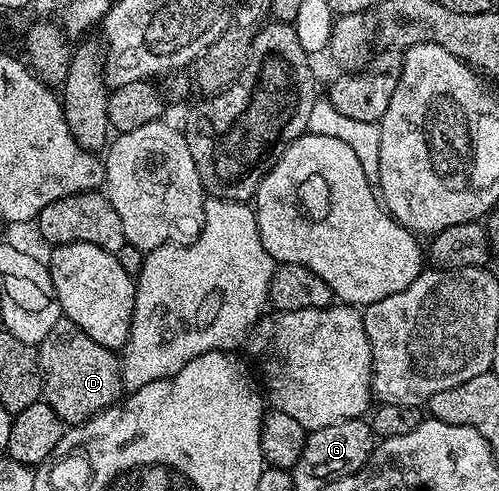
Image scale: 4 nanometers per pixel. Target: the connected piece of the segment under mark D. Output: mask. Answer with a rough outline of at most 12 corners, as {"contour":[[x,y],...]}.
{"contour":[[62,318],[37,348],[44,403],[80,426],[122,399],[114,349]]}

